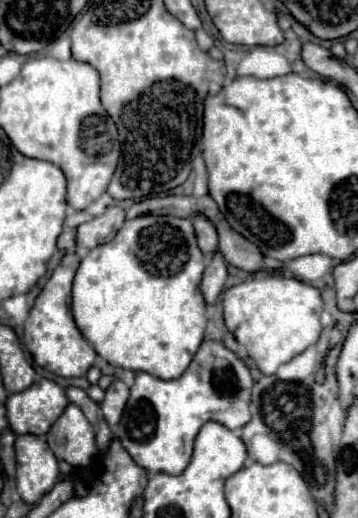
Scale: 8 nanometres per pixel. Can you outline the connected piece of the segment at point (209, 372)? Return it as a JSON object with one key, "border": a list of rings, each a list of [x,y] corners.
{"border":[[[205,340],[181,378],[161,380],[147,372],[135,376],[125,412],[119,424],[113,426],[113,434],[137,466],[147,472],[177,476],[187,468],[193,440],[205,422],[215,420],[229,430],[237,430],[251,420],[251,388],[253,378],[249,368],[223,344]]]}

